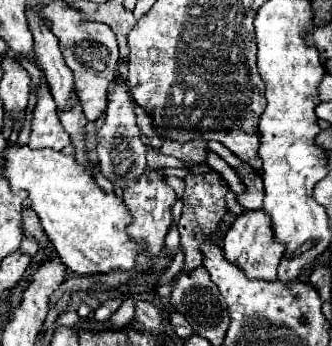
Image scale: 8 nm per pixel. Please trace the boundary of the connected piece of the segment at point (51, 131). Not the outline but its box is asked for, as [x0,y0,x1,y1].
[29,79,71,151]

